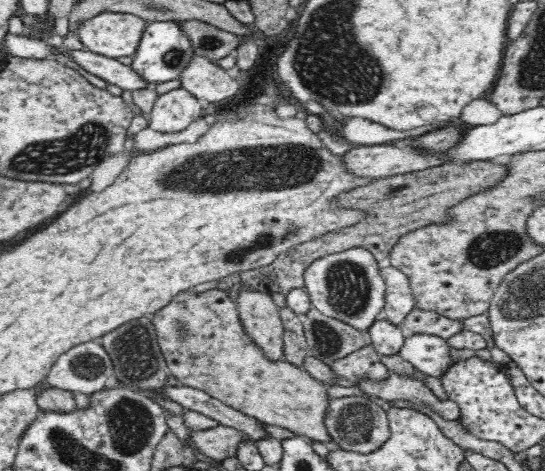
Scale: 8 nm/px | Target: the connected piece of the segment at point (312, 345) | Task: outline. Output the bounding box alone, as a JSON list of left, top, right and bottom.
[297,307,369,366]

